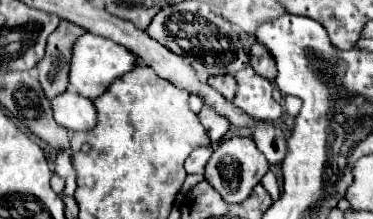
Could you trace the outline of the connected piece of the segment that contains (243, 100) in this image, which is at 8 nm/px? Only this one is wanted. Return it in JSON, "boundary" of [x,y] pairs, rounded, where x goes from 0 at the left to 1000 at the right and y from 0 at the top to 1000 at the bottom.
{"boundary":[[[657,301],[630,338],[635,365],[635,429],[625,475],[673,521],[689,548],[748,548],[753,539],[753,475],[743,475],[727,438],[732,384],[694,347],[673,301]]]}

